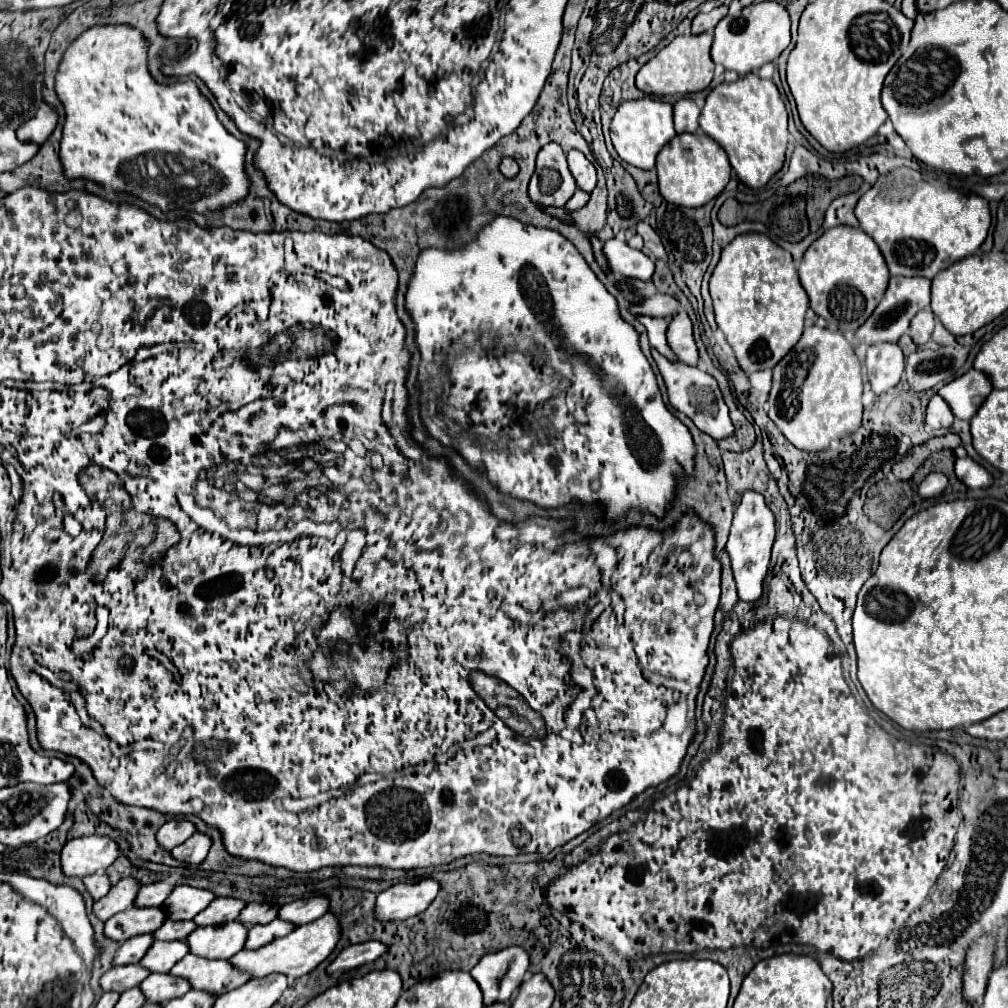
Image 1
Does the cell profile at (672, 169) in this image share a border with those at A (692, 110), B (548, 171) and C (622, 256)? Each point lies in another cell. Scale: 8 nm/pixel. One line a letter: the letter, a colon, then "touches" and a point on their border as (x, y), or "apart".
A: touches (688, 132)
B: apart
C: apart

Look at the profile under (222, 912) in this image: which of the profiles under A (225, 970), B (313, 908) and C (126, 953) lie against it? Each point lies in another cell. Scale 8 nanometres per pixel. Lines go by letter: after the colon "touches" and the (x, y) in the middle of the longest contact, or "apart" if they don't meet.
A: apart
B: apart
C: apart

